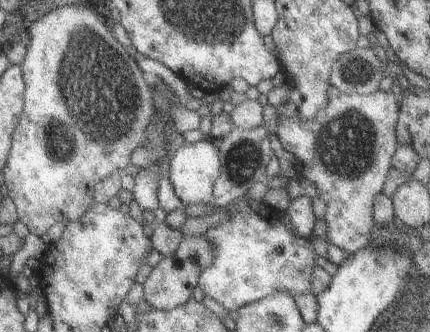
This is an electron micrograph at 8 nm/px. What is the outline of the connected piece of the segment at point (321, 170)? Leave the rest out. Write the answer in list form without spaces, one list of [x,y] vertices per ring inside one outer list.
[[[330,85],[327,87],[327,103],[311,119],[278,117],[275,135],[281,147],[295,157],[296,175],[310,182],[319,191],[318,197],[325,204],[322,217],[325,240],[347,253],[355,253],[371,241],[371,230],[374,226],[373,199],[381,192],[381,185],[389,171],[391,156],[397,149],[395,126],[398,113],[397,99],[392,92],[385,93],[377,89],[370,94],[348,94]]]

